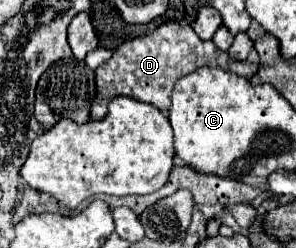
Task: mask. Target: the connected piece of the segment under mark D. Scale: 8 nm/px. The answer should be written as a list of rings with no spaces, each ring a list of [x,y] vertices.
[[[165,22],[157,30],[119,46],[113,56],[95,70],[97,96],[91,104],[91,120],[101,120],[107,114],[109,100],[115,96],[129,96],[153,104],[161,112],[167,112],[171,106],[173,82],[179,76],[197,70],[199,66],[225,68],[229,66],[229,56],[227,52],[221,52],[211,40],[201,40],[189,24]]]

